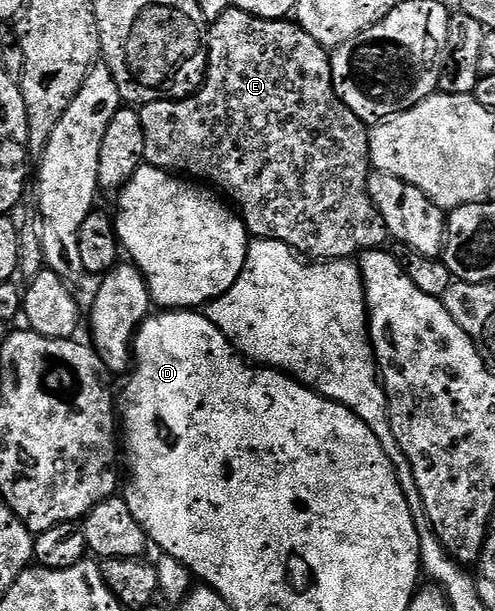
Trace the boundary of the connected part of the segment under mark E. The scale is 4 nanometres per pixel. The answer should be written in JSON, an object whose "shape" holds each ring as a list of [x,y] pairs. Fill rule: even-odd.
{"shape":[[[291,19],[251,23],[255,25],[227,24],[215,23],[210,26],[207,34],[207,76],[203,86],[196,93],[184,97],[182,101],[154,101],[138,110],[141,127],[145,127],[144,162],[158,169],[165,169],[172,175],[186,175],[196,182],[206,183],[222,191],[241,214],[248,234],[252,238],[280,241],[304,258],[314,259],[319,263],[346,261],[358,258],[359,254],[368,253],[371,249],[384,248],[388,244],[386,241],[389,241],[387,224],[385,219],[381,219],[367,190],[367,180],[373,172],[369,151],[371,134],[364,121],[357,119],[357,115],[353,115],[353,111],[349,111],[349,107],[345,107],[345,103],[337,95],[331,70],[331,53],[324,45],[317,43],[313,35],[306,33],[298,23]]]}

